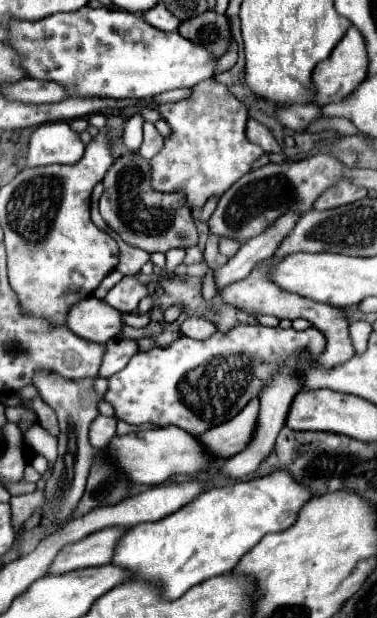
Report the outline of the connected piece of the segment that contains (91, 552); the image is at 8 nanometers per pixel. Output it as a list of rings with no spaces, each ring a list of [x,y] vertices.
[[[103,528],[101,532],[95,532],[93,536],[85,536],[85,540],[65,544],[65,548],[61,548],[57,558],[53,560],[49,572],[65,574],[79,568],[109,564],[113,558],[113,548],[117,546],[117,540],[127,530],[129,528]]]

